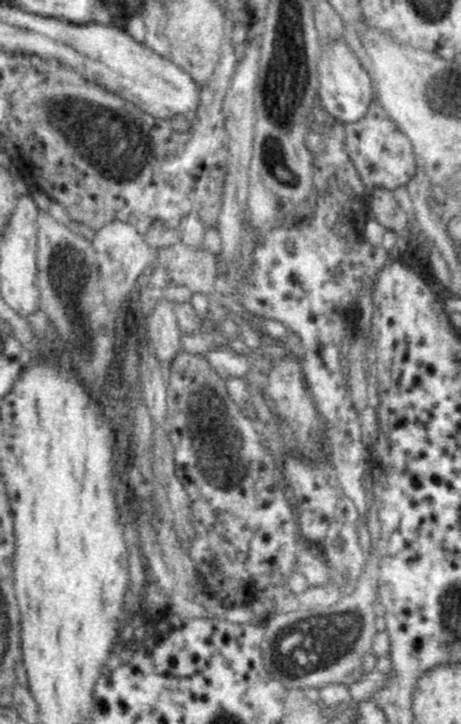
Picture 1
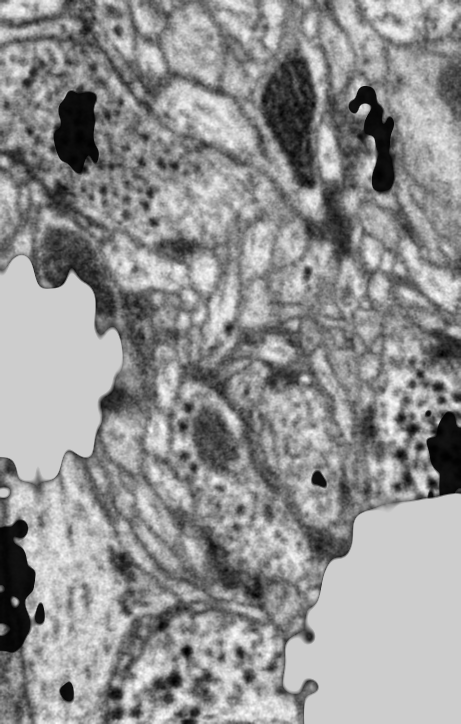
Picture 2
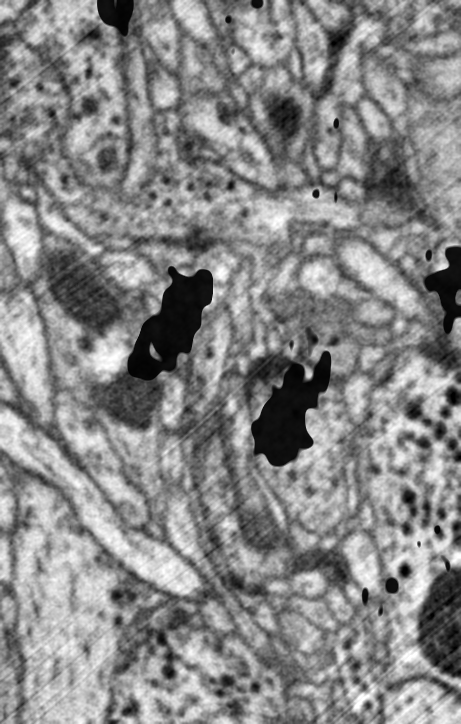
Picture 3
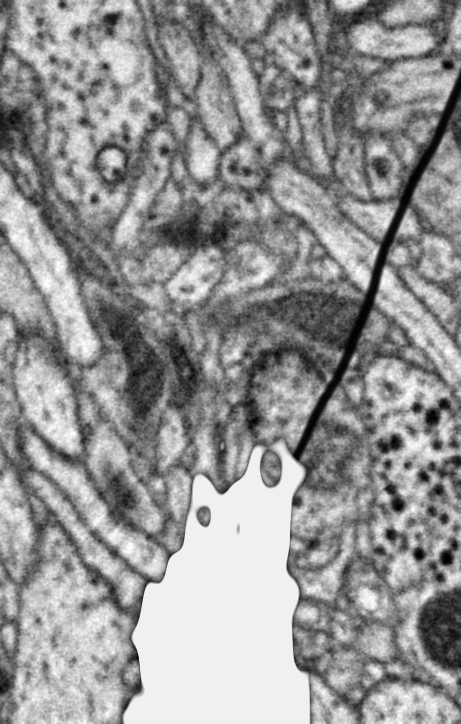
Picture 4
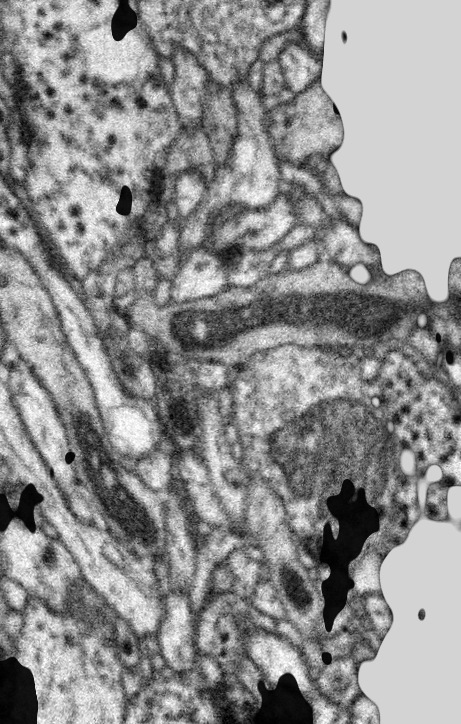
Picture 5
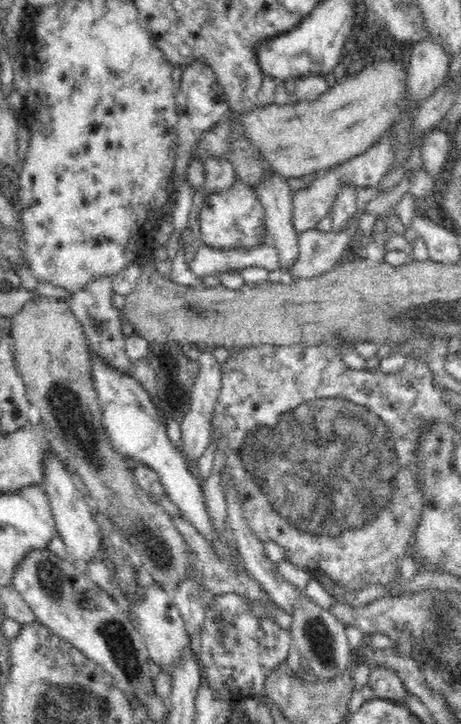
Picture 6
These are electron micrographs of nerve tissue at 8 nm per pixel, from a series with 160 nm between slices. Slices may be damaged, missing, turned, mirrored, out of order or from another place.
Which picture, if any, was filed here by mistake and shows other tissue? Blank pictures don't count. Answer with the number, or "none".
none

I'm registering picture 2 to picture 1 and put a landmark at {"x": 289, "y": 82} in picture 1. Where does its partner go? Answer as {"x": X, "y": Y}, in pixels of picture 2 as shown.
{"x": 293, "y": 82}

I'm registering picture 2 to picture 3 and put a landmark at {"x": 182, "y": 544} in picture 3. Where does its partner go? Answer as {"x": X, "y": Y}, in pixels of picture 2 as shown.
{"x": 184, "y": 543}

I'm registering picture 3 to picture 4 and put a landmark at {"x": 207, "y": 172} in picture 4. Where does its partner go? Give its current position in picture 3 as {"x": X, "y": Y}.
{"x": 199, "y": 171}

